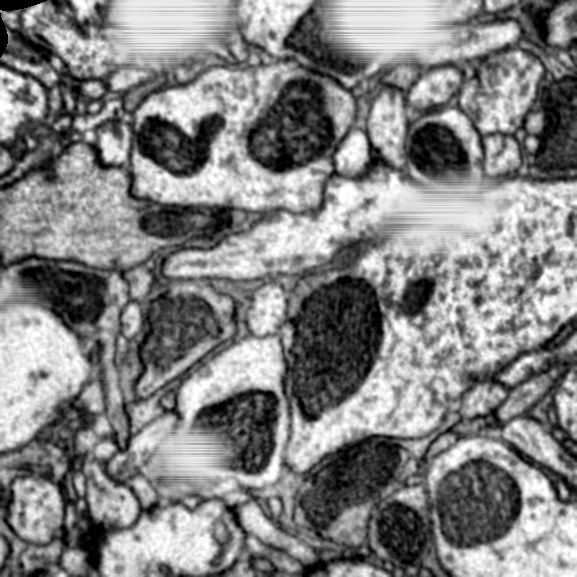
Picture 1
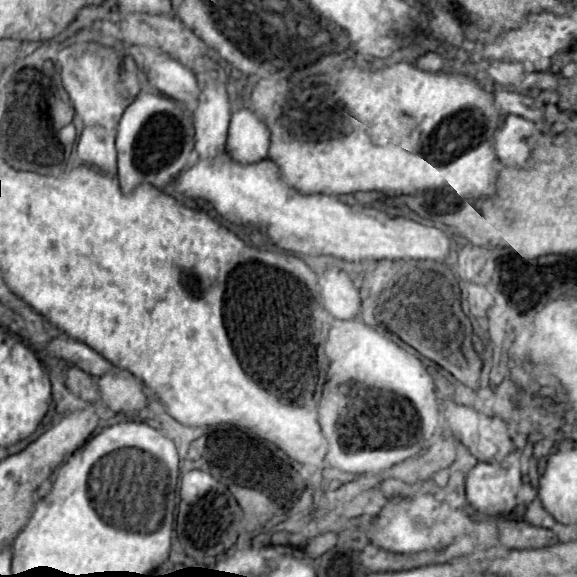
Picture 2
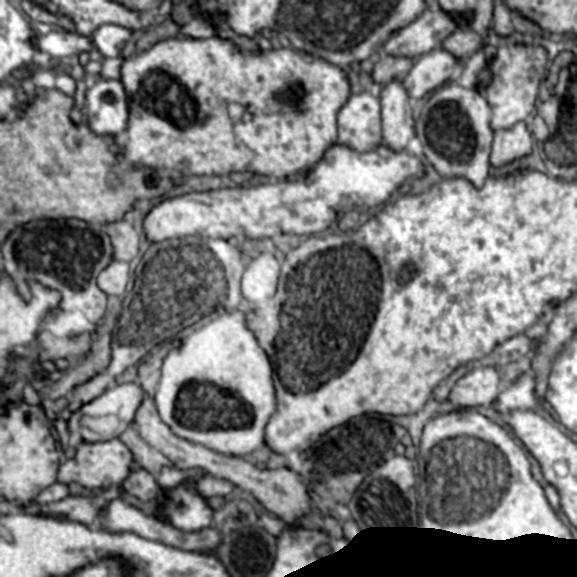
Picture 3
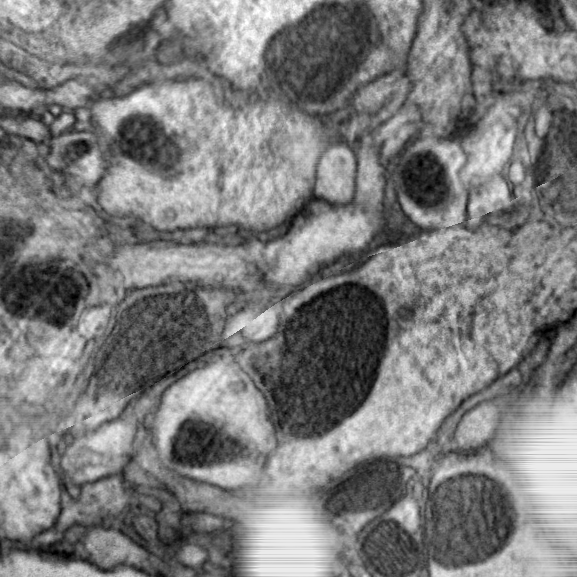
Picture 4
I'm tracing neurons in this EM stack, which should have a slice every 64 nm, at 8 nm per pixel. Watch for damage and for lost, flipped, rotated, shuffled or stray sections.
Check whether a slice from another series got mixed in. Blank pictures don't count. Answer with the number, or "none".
none

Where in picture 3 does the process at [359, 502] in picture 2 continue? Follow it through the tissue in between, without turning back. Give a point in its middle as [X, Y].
[209, 487]

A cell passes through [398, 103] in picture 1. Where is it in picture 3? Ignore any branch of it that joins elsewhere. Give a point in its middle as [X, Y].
[398, 122]

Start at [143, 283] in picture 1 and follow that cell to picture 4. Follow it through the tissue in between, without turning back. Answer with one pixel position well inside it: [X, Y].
[103, 284]

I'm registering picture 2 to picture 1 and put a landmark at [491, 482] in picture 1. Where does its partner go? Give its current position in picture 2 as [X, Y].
[114, 468]

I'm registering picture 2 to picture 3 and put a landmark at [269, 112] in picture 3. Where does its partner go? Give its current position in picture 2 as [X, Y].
[339, 131]

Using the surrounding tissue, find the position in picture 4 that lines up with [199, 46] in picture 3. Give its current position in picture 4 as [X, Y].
[190, 85]

